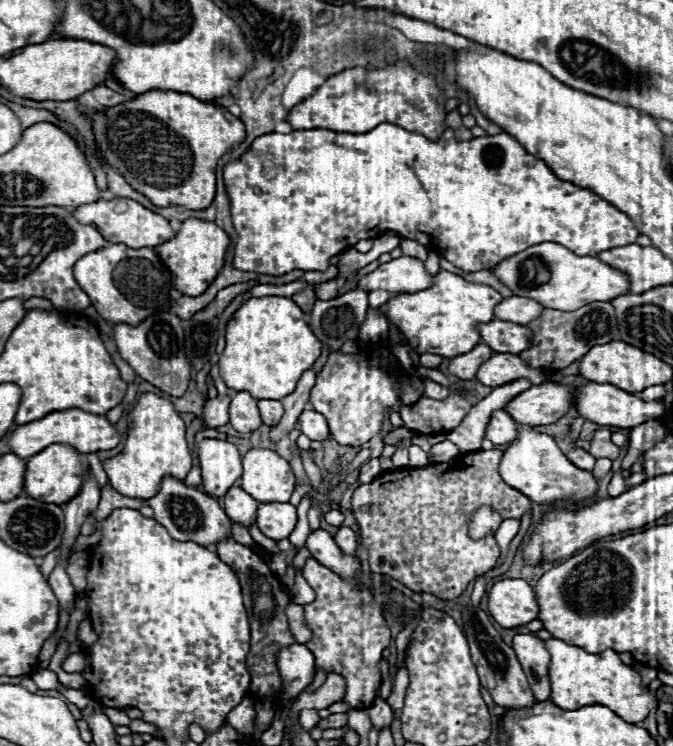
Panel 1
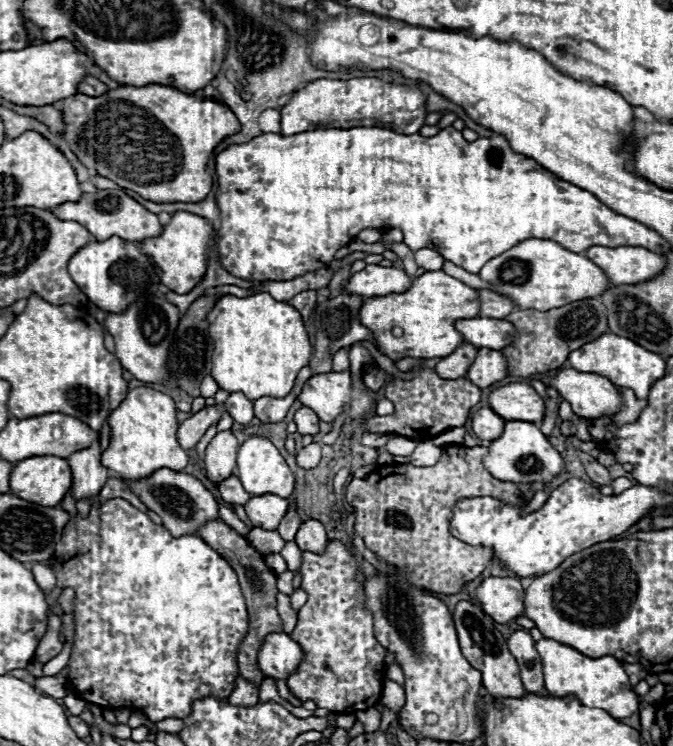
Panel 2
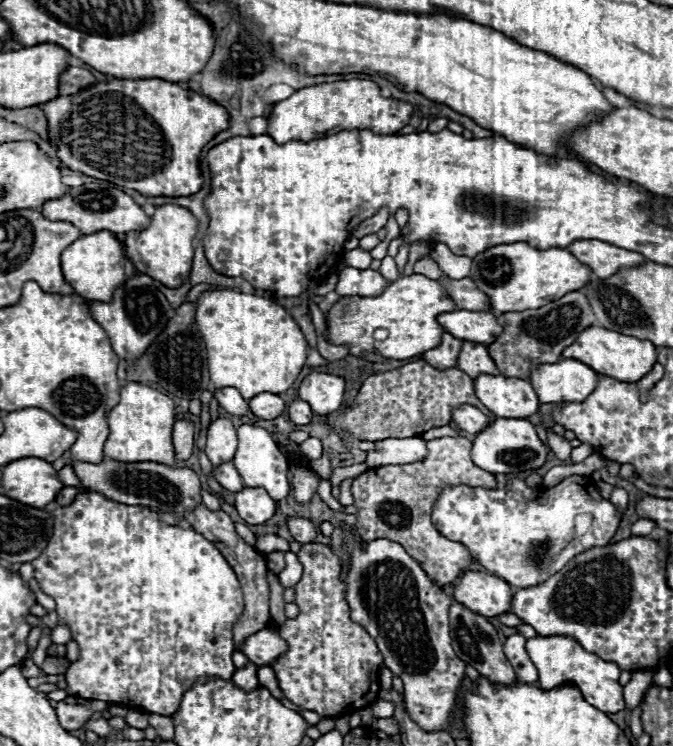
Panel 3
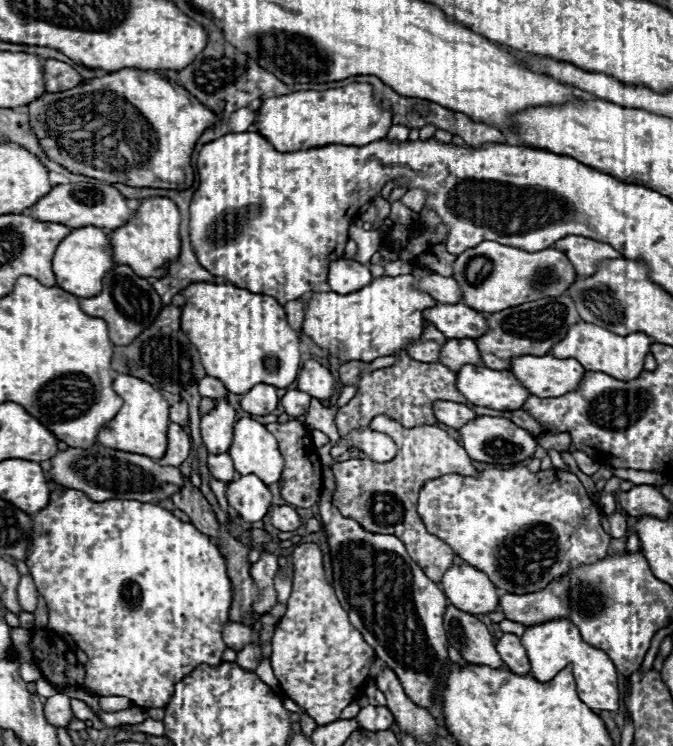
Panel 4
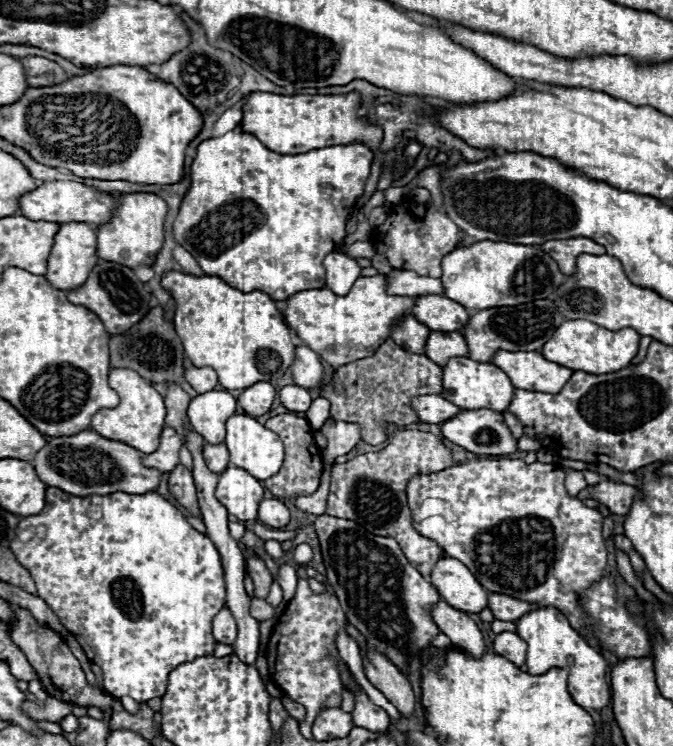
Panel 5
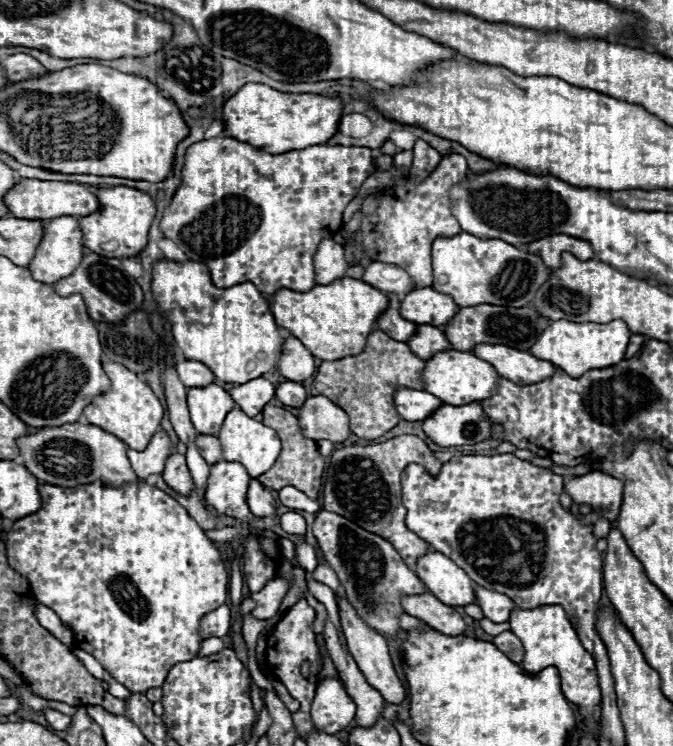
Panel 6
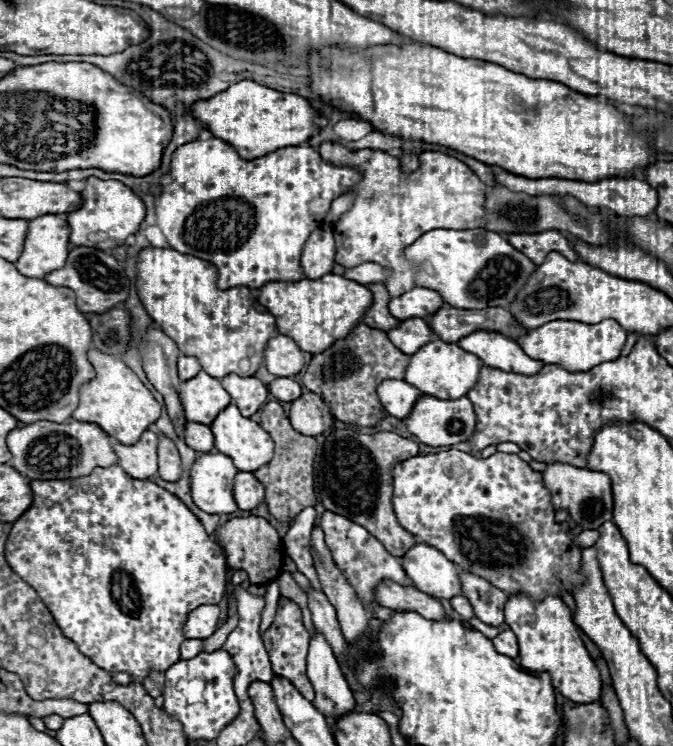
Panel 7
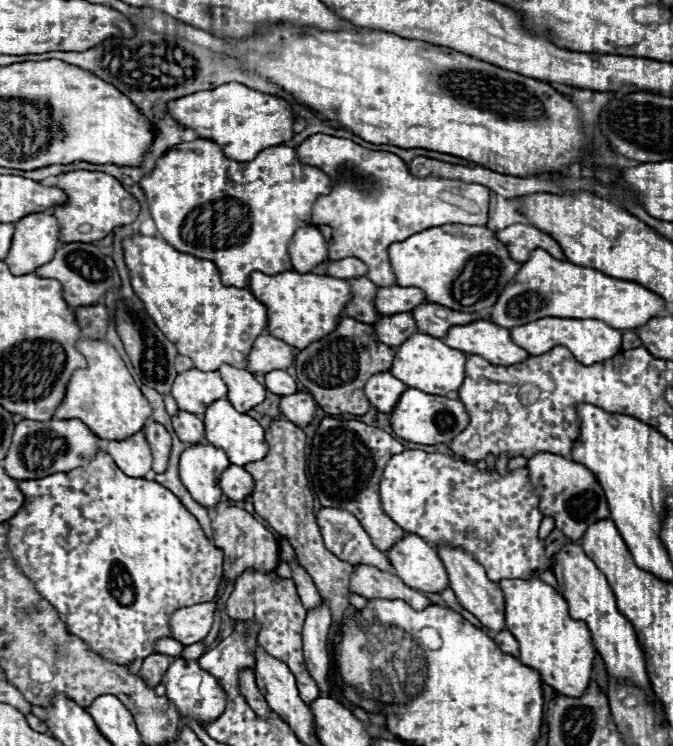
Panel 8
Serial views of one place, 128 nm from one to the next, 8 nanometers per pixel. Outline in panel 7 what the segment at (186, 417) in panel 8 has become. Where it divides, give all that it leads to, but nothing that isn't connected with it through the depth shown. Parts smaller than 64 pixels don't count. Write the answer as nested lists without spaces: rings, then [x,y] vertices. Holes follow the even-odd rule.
[[[186,422],[184,426],[184,440],[186,444],[196,450],[196,452],[210,452],[214,448],[214,436],[208,426],[196,424],[196,422]]]

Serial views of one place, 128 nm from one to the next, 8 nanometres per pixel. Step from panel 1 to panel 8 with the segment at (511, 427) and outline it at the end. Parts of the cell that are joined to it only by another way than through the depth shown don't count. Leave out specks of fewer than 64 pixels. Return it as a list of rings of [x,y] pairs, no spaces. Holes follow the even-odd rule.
[[[378,372],[366,382],[364,394],[366,394],[366,398],[370,400],[370,404],[374,408],[378,408],[380,412],[388,412],[388,410],[392,410],[392,406],[396,406],[400,394],[406,388],[408,386],[404,386],[390,372]]]

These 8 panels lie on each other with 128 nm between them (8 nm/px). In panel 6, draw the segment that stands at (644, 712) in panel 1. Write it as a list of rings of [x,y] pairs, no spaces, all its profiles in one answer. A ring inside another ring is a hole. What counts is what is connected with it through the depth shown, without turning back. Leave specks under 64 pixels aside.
[[[538,606],[534,610],[514,608],[510,612],[508,622],[512,626],[512,632],[524,644],[524,660],[521,665],[526,672],[537,673],[548,666],[554,666],[554,668],[558,668],[558,674],[560,674],[562,692],[570,702],[574,702],[578,706],[600,704],[600,688],[598,688],[594,658],[584,650],[582,642],[578,640],[576,630],[572,628],[570,620],[566,618],[566,612],[562,606]]]

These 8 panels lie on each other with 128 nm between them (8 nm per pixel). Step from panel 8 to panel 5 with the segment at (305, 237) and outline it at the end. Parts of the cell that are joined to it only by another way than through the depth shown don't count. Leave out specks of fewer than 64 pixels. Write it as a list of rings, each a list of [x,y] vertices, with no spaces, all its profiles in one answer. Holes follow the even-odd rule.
[[[334,250],[324,258],[326,268],[326,286],[330,290],[336,290],[336,294],[346,294],[352,288],[352,282],[360,278],[360,266],[356,260],[348,258],[344,252]]]

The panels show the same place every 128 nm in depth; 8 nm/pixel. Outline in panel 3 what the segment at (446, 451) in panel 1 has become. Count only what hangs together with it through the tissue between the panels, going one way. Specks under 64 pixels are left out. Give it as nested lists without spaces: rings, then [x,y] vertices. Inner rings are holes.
[[[384,438],[376,440],[376,450],[368,452],[366,466],[386,466],[386,464],[404,464],[424,458],[426,442],[422,438]]]

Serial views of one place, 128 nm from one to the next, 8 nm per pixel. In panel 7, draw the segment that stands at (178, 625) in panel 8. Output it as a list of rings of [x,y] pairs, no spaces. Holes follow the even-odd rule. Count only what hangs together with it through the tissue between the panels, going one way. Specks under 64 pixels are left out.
[[[204,604],[192,610],[184,622],[184,636],[206,640],[216,632],[216,624],[220,620],[220,608],[216,604]]]

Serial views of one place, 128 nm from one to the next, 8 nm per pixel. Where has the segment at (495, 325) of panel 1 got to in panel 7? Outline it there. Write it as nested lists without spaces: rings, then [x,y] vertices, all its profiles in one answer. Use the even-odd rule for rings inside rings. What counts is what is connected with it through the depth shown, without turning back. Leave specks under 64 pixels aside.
[[[412,288],[400,296],[392,296],[388,302],[390,314],[398,320],[404,318],[428,318],[442,306],[440,294],[430,288]]]

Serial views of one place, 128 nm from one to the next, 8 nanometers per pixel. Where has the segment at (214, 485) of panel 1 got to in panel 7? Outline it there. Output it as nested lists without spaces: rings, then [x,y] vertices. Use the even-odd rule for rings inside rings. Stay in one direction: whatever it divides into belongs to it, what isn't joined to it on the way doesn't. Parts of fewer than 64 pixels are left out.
[[[198,372],[194,378],[180,382],[178,396],[186,412],[186,420],[206,426],[210,426],[212,418],[230,404],[230,394],[222,388],[220,380],[206,372]]]

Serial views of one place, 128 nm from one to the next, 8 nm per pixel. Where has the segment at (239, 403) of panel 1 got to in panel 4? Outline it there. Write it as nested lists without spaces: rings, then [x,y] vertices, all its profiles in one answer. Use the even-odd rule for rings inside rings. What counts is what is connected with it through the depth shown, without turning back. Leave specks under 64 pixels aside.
[[[204,376],[198,380],[198,392],[200,396],[206,396],[206,398],[226,398],[226,388],[222,386],[220,380],[212,378],[212,376]]]

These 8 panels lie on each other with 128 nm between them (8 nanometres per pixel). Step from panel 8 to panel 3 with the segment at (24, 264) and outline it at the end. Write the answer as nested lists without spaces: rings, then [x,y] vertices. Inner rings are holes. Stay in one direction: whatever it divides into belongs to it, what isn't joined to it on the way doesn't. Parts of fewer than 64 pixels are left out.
[[[100,230],[94,234],[82,234],[76,242],[72,242],[60,256],[60,266],[64,280],[74,288],[74,292],[86,300],[108,302],[112,298],[112,290],[120,286],[126,278],[126,256],[122,242],[108,230]]]

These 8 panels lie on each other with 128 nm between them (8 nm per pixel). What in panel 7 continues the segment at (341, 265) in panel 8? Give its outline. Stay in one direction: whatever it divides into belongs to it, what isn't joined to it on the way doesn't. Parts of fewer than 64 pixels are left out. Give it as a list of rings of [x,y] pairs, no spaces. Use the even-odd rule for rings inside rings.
[[[364,262],[364,264],[358,264],[358,266],[352,266],[352,268],[344,268],[344,278],[352,278],[364,286],[376,282],[384,282],[386,274],[384,274],[384,268],[374,264],[374,262]]]

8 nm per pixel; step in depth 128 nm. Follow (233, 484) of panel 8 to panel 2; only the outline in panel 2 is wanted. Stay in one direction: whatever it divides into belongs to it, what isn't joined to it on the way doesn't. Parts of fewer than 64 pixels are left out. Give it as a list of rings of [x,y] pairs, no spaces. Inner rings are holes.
[[[306,520],[298,528],[298,534],[296,534],[294,542],[304,552],[322,552],[324,546],[328,544],[328,538],[326,538],[324,526],[318,520]]]

